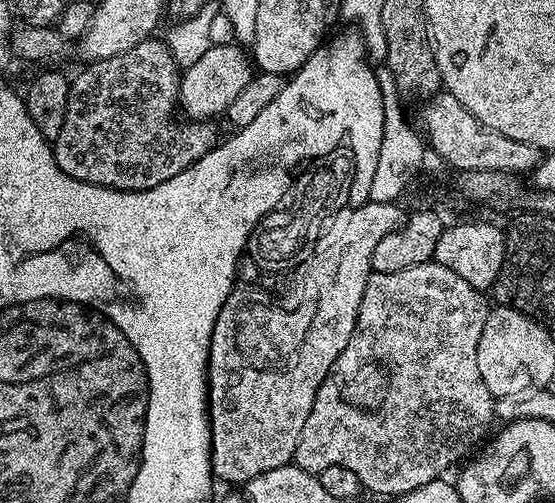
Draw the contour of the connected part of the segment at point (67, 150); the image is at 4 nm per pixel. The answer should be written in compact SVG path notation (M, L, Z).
M152 35L146 41L129 47L124 53L118 53L109 59L84 64L82 66L84 69L76 77L72 76L70 78L71 90L69 91L69 101L65 107L65 123L61 123L61 135L57 135L57 139L53 142L57 167L61 167L61 171L65 171L65 175L73 175L73 179L81 179L94 185L105 185L109 189L152 189L169 179L173 179L173 175L181 175L181 171L185 171L190 165L197 163L197 159L201 159L210 149L215 148L217 136L215 137L215 129L211 126L212 122L210 120L188 120L187 125L178 125L171 118L174 113L177 113L179 104L181 68L173 59L166 40L159 38L158 41L157 38L158 36Z

